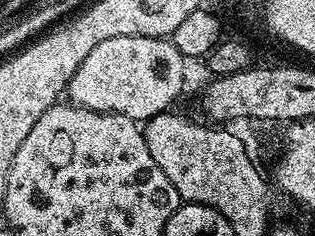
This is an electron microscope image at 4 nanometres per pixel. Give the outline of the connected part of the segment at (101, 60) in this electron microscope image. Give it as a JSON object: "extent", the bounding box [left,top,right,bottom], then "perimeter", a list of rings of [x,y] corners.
{"extent":[67,37,187,121],"perimeter":[[[111,37],[91,53],[75,69],[67,88],[67,95],[79,107],[86,107],[92,111],[113,111],[117,115],[126,115],[138,121],[155,117],[160,111],[170,110],[173,102],[181,95],[181,86],[185,83],[185,66],[187,60],[175,49],[175,45],[168,38],[155,37]]]}

